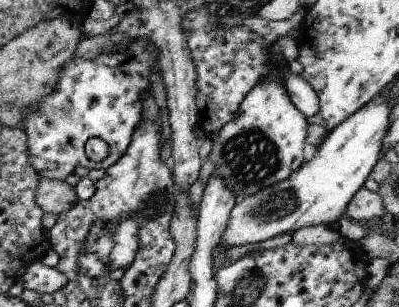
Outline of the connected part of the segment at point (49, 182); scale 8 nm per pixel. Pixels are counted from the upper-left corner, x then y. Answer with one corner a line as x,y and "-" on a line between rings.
39,177
34,203
42,211
60,215
63,211
72,209
72,205
78,200
74,186
66,183
66,181
54,181
52,178

